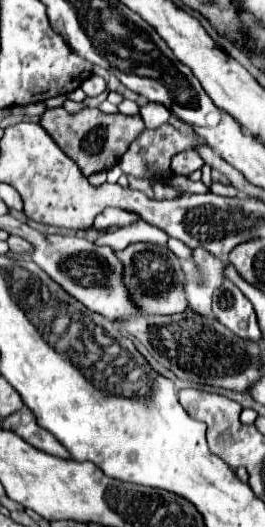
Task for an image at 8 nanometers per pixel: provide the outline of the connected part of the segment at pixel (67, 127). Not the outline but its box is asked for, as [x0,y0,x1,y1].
[41,107,143,175]

